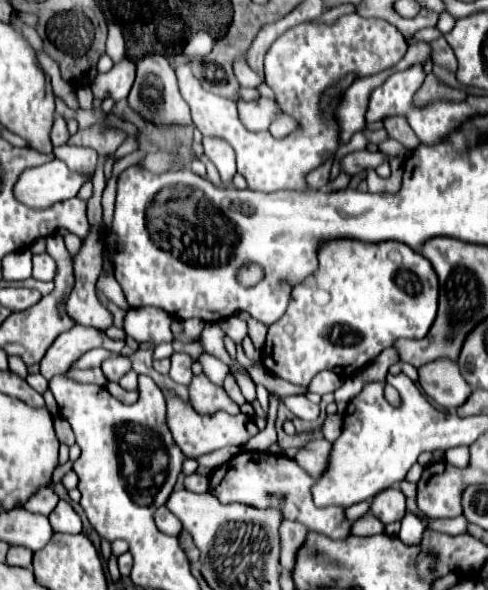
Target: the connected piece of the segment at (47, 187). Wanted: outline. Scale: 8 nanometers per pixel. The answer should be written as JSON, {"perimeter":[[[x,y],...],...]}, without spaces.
{"perimeter":[[[62,160],[24,170],[16,182],[16,198],[32,208],[46,208],[74,198],[78,190],[92,180],[92,174],[74,172]]]}

